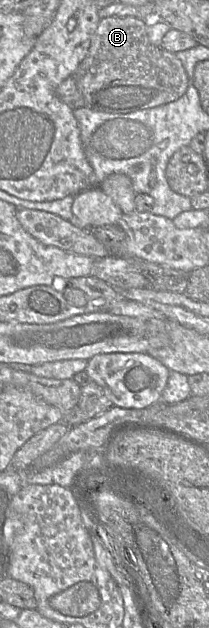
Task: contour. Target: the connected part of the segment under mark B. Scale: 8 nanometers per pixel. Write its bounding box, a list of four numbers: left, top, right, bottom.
[72,17,188,114]

